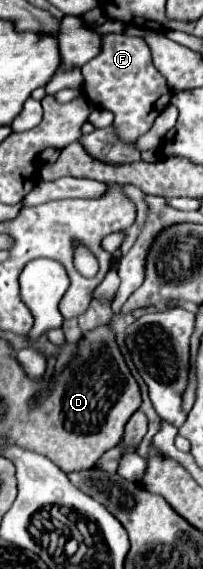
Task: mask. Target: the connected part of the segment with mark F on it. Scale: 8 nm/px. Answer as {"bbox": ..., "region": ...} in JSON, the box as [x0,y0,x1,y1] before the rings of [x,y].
{"bbox":[81,34,171,142],"region":[[[103,34],[101,42],[101,54],[81,68],[85,78],[83,92],[89,102],[115,114],[113,126],[117,128],[121,140],[135,142],[141,134],[145,134],[151,128],[153,120],[169,106],[171,90],[167,88],[165,78],[155,70],[149,46],[143,38],[125,34]]]}

